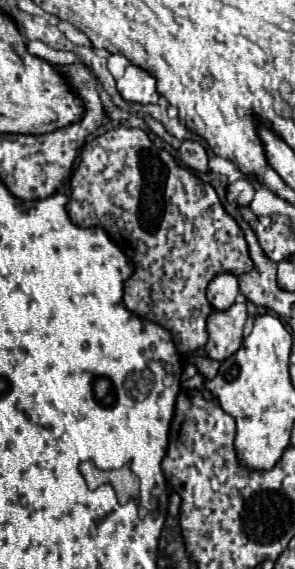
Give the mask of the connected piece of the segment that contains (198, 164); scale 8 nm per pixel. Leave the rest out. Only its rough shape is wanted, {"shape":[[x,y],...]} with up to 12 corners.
{"shape":[[184,140],[178,154],[188,168],[210,172],[200,142]]}

